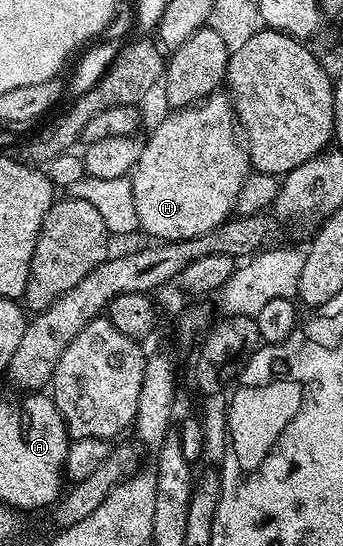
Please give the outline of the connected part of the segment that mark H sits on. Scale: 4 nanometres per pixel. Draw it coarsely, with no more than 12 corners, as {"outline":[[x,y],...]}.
{"outline":[[227,94],[173,110],[130,176],[139,230],[210,233],[248,148]]}

